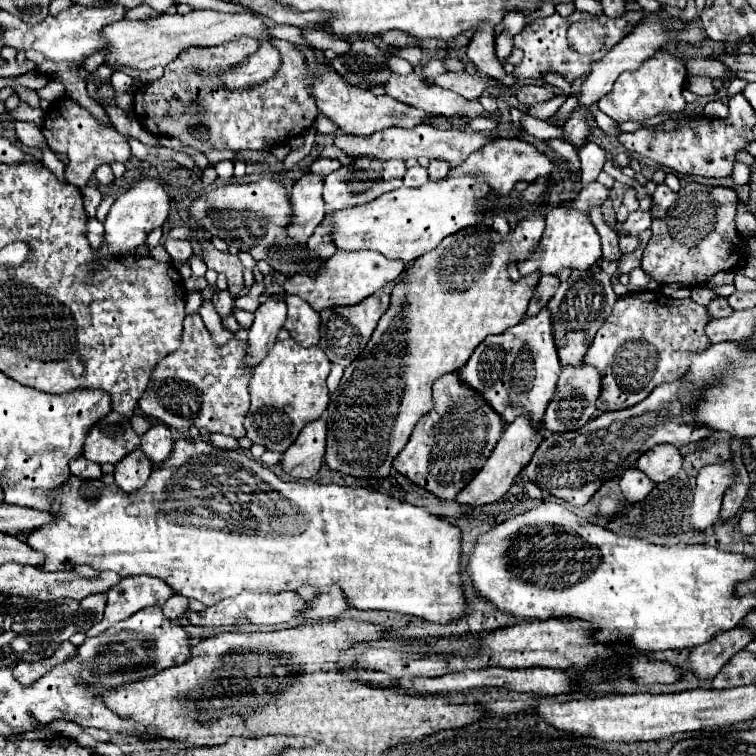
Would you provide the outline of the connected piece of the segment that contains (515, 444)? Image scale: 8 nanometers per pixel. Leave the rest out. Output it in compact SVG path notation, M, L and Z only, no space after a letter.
M518 416L512 424L508 424L502 432L500 442L496 444L496 448L492 450L490 458L486 460L484 468L472 478L472 482L468 484L468 488L464 488L454 500L462 506L486 506L486 504L494 504L498 502L508 490L510 486L516 482L518 474L530 464L532 454L536 452L536 448L542 442L542 426L534 428L532 422L524 416Z

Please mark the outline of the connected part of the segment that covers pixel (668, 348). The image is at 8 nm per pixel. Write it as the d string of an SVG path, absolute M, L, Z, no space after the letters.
M644 290L618 298L612 314L602 324L594 344L584 356L584 364L600 372L602 390L596 408L608 412L636 406L658 384L678 380L682 372L690 368L688 354L710 348L710 340L704 334L708 320L706 306L690 298L672 300L658 290Z

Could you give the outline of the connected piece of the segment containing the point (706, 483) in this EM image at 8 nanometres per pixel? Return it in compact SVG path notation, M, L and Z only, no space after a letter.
M732 460L708 464L698 472L698 486L692 500L692 524L696 530L706 530L720 520L720 506L724 492L732 488L736 478L736 466Z

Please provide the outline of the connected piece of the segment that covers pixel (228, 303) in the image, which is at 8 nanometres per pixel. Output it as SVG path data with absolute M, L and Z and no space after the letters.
M218 290L212 296L212 306L214 310L220 314L220 318L226 318L232 314L232 306L234 306L234 298L230 296L228 290Z

